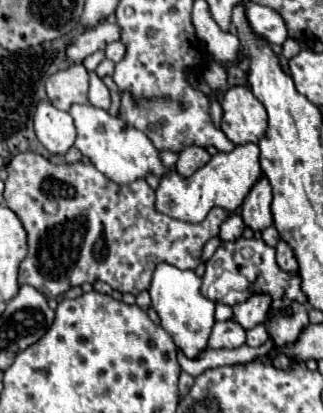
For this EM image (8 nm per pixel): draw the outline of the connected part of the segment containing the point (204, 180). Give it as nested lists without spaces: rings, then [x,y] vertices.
[[[256,143],[236,145],[230,153],[216,153],[204,167],[200,167],[190,179],[182,179],[176,171],[162,177],[156,189],[156,209],[168,217],[198,223],[204,221],[212,207],[220,207],[234,213],[244,197],[250,193],[254,183],[262,177],[262,167],[258,163],[260,149]]]

